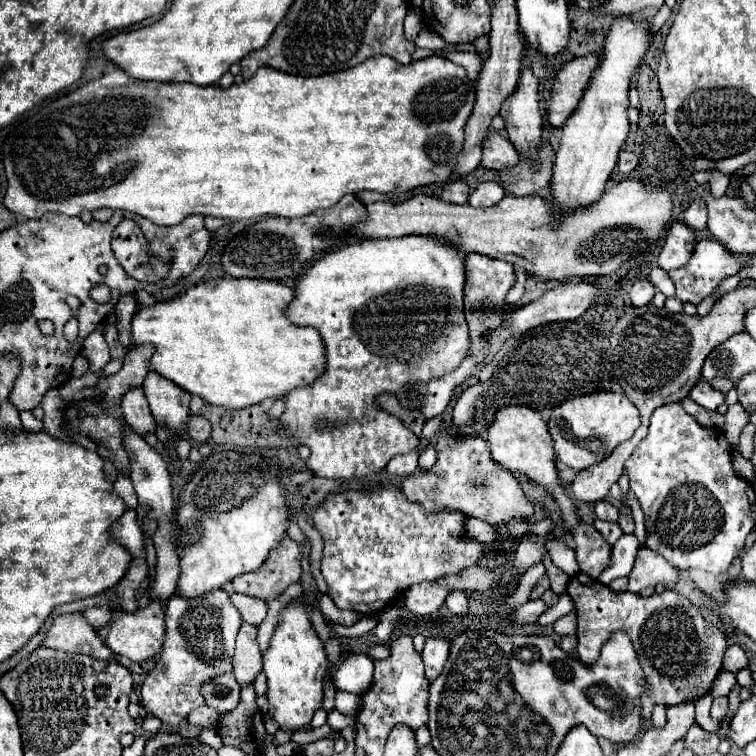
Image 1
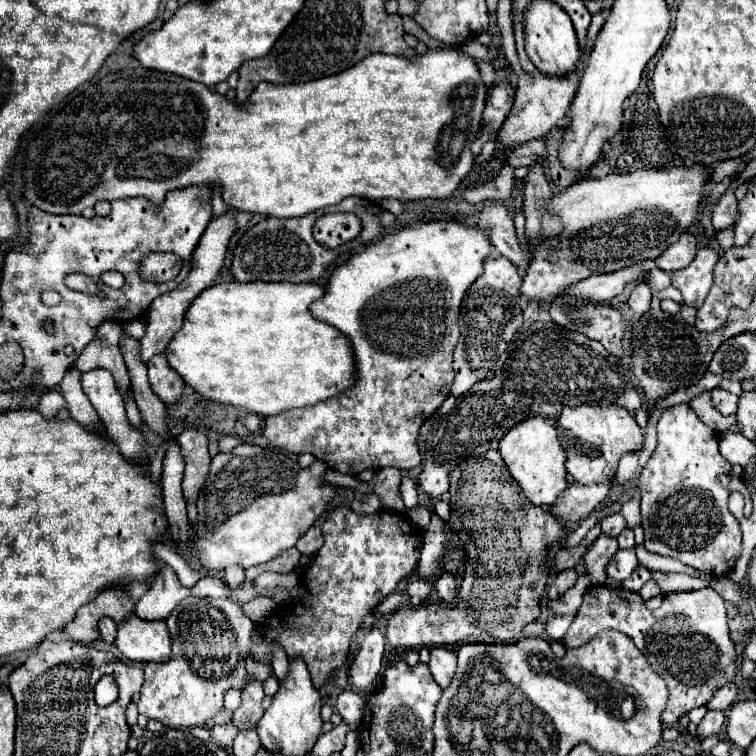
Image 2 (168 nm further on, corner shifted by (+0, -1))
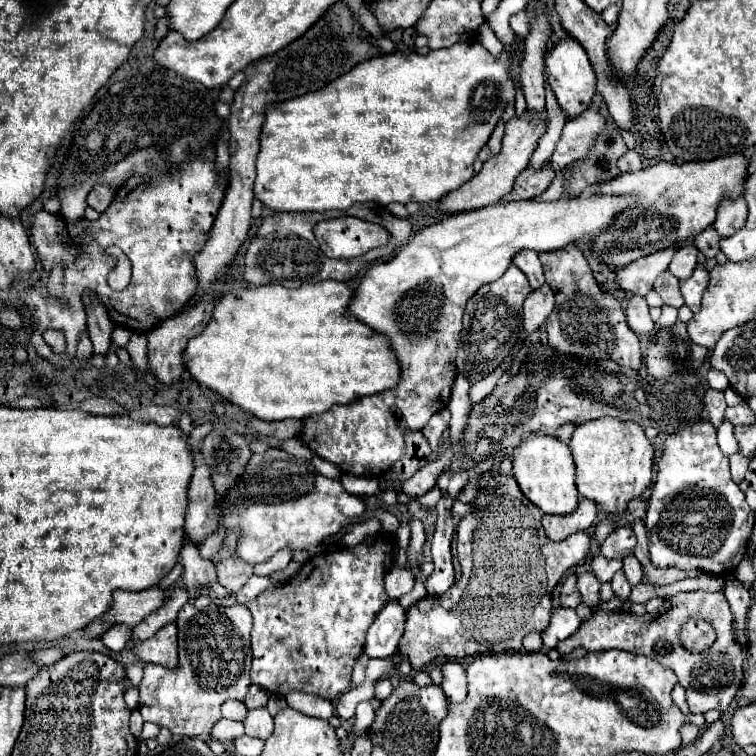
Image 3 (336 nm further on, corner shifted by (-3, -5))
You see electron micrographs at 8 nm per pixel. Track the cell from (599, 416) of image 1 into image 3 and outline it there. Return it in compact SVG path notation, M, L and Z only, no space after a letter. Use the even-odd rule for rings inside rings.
M603 416L575 428L569 442L577 466L577 490L593 500L605 514L625 514L629 500L641 496L653 482L653 446L633 420Z

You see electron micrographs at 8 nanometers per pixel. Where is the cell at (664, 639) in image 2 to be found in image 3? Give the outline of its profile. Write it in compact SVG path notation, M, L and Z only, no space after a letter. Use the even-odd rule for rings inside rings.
M681 592L669 600L665 600L665 606L661 608L659 614L645 614L645 616L635 616L629 612L593 612L581 628L567 640L557 644L559 654L567 654L573 648L583 646L585 650L609 650L609 648L619 648L627 650L633 654L643 654L659 664L671 668L675 676L679 678L679 684L687 692L687 704L689 710L695 714L705 714L707 710L727 710L729 704L733 702L737 690L743 684L743 648L739 646L735 638L735 628L733 628L733 612L729 610L729 604L723 596L723 592ZM699 614L707 618L717 632L715 644L705 650L705 652L687 652L679 644L679 628L681 624L687 622L687 616Z

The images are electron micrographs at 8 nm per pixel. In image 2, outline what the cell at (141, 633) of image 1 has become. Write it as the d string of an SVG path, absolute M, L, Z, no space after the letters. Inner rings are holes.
M130 614L118 622L118 650L132 662L168 662L170 636L164 620L140 620Z

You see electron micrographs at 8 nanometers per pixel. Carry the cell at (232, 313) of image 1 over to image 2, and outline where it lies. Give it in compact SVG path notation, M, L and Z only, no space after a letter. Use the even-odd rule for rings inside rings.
M222 282L222 284L214 284L214 286L206 288L186 310L182 328L174 334L174 338L170 340L170 344L166 348L168 364L182 376L182 380L188 386L192 386L204 398L220 402L220 404L230 404L230 406L236 406L236 408L240 406L240 408L246 408L248 412L254 412L254 414L260 414L260 416L274 416L274 414L290 410L290 408L302 408L302 406L310 406L310 404L322 402L326 398L332 398L354 382L354 360L352 360L352 348L350 348L346 336L340 334L334 326L318 322L308 312L308 306L314 300L318 300L322 294L324 294L324 288L318 286L318 284L312 284L312 282L302 282L302 284L290 284L290 282L248 282L248 284Z

